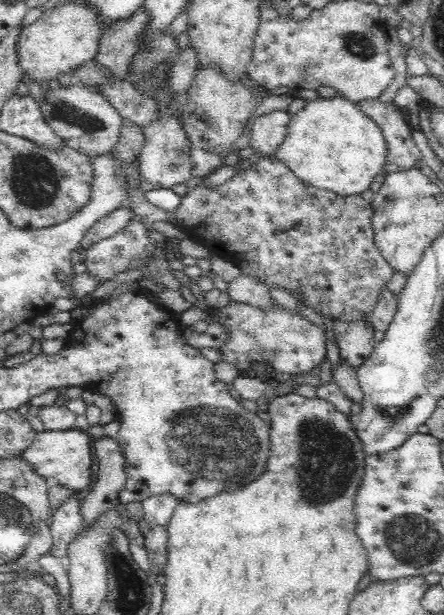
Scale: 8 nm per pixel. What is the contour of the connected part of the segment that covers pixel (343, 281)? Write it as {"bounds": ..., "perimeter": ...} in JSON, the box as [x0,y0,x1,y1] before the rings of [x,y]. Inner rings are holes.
{"bounds":[124,155,394,324],"perimeter":[[[137,155],[130,165],[130,173],[124,171],[128,185],[126,204],[131,204],[131,211],[138,213],[146,225],[166,222],[184,231],[188,238],[203,245],[212,254],[235,264],[242,275],[258,278],[269,288],[282,288],[290,294],[296,293],[298,303],[308,303],[314,312],[330,324],[336,320],[353,323],[362,317],[370,317],[382,290],[394,275],[394,270],[383,259],[375,244],[372,205],[361,195],[340,196],[301,182],[277,156],[260,158],[257,163],[237,172],[220,186],[211,187],[210,184],[203,184],[202,180],[194,181],[188,193],[181,198],[178,208],[171,213],[150,204],[140,189]]]}

